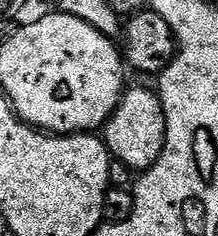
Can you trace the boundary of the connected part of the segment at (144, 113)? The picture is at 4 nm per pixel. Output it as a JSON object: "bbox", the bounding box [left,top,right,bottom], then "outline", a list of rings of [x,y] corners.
{"bbox":[101,86,165,173],"outline":[[[128,86],[115,106],[114,113],[103,124],[101,138],[107,144],[112,159],[120,159],[125,165],[131,167],[132,172],[142,173],[150,169],[157,161],[157,157],[161,155],[161,149],[165,145],[165,109],[161,105],[158,94],[152,88],[150,91],[147,87]]]}

